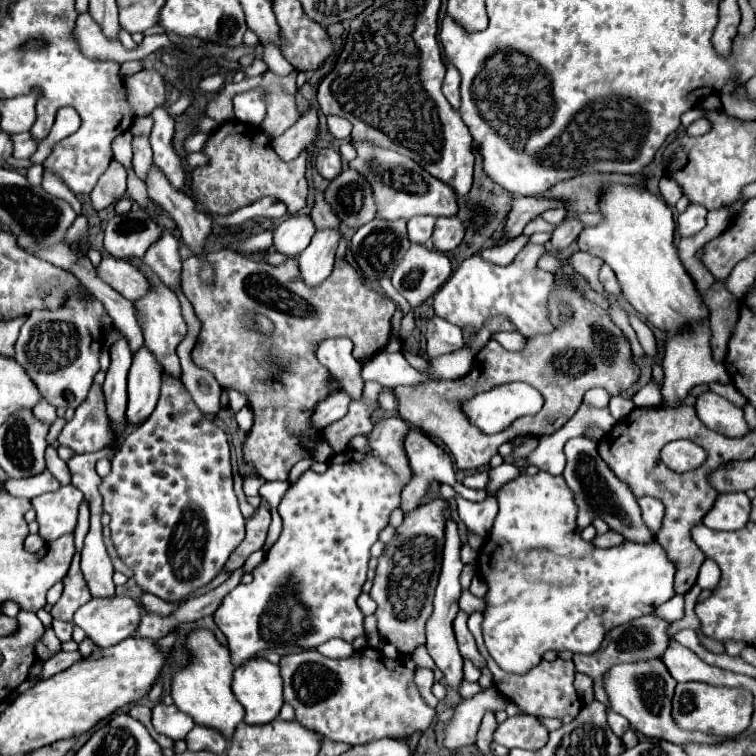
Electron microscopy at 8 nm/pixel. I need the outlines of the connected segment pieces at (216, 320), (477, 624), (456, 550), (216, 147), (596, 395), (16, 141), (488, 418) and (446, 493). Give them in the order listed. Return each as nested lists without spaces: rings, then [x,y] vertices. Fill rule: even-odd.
[[[218,250],[204,254],[204,258],[190,256],[188,260],[184,260],[182,290],[186,298],[192,302],[198,320],[202,322],[202,332],[200,332],[202,346],[198,344],[192,350],[194,364],[212,372],[222,386],[234,388],[238,392],[246,392],[250,398],[250,406],[254,408],[254,426],[248,432],[246,440],[242,442],[244,462],[252,466],[260,474],[260,478],[268,482],[286,480],[290,468],[298,460],[310,458],[310,454],[300,444],[296,444],[292,432],[310,434],[310,436],[318,434],[314,428],[310,428],[312,406],[316,406],[320,398],[330,394],[326,384],[330,373],[314,356],[316,342],[320,342],[320,338],[346,336],[354,342],[354,356],[358,360],[374,354],[376,350],[380,352],[390,338],[390,318],[396,310],[394,302],[374,292],[346,260],[336,260],[330,278],[316,288],[308,288],[304,286],[304,282],[300,282],[300,270],[296,266],[296,258],[288,258],[286,264],[282,266],[270,266],[266,262],[256,262],[252,258],[240,256],[232,250]],[[200,262],[212,264],[214,268],[212,282],[200,280]],[[244,310],[256,310],[268,316],[276,324],[276,334],[272,334],[272,338],[260,338],[254,330],[248,330],[248,326],[240,322],[240,318],[244,318]]]
[[[472,612],[470,614],[470,620],[468,620],[468,628],[472,630],[474,638],[476,638],[476,644],[478,644],[478,650],[480,654],[486,658],[488,662],[488,668],[490,672],[494,674],[494,686],[510,700],[514,702],[520,710],[526,710],[526,714],[532,714],[532,716],[550,716],[550,718],[562,718],[566,714],[570,716],[578,716],[578,712],[582,710],[582,700],[578,698],[576,690],[574,690],[574,664],[572,662],[566,662],[566,660],[552,660],[552,662],[546,662],[542,660],[538,666],[534,666],[532,670],[528,670],[526,674],[508,674],[504,670],[498,668],[498,664],[492,660],[492,656],[488,654],[486,646],[484,646],[484,638],[482,638],[482,620],[484,620],[484,614],[482,612]]]
[[[448,520],[446,526],[446,544],[444,544],[444,560],[442,560],[442,572],[440,572],[440,582],[436,588],[436,596],[434,596],[434,612],[432,618],[428,620],[426,626],[426,636],[428,636],[428,654],[432,656],[432,660],[436,662],[436,666],[444,672],[446,684],[454,690],[460,688],[460,682],[464,678],[462,674],[462,656],[458,652],[456,646],[456,638],[454,638],[454,630],[452,630],[452,622],[456,618],[458,612],[458,598],[460,598],[460,572],[462,572],[462,562],[460,562],[460,538],[458,538],[458,530],[456,524],[452,520]]]
[[[224,122],[208,140],[206,148],[204,148],[206,156],[210,158],[208,166],[200,166],[192,172],[192,182],[196,188],[196,200],[202,202],[202,210],[204,212],[212,212],[212,214],[232,214],[264,196],[272,196],[280,202],[286,204],[288,214],[296,214],[306,206],[306,198],[308,198],[308,182],[306,182],[306,164],[308,164],[308,152],[302,150],[302,154],[294,160],[294,162],[282,162],[278,158],[278,154],[274,154],[272,146],[270,146],[270,138],[254,126],[244,126],[244,122]]]
[[[592,388],[592,390],[586,392],[584,400],[586,400],[588,404],[592,404],[592,406],[608,406],[610,394],[608,394],[604,388]]]
[[[22,132],[22,134],[14,134],[12,136],[12,144],[14,144],[14,158],[30,158],[36,152],[36,142],[32,140],[30,132]]]
[[[526,382],[496,386],[494,390],[478,394],[462,406],[470,422],[486,434],[496,434],[504,430],[518,415],[528,412],[528,409],[541,408],[542,394]]]
[[[442,484],[440,486],[440,494],[442,498],[456,498],[458,502],[458,514],[460,514],[460,520],[466,524],[466,528],[474,534],[478,534],[482,540],[486,540],[490,536],[490,530],[492,530],[492,524],[494,524],[494,518],[496,518],[496,512],[498,512],[498,504],[496,504],[496,498],[486,498],[484,502],[468,502],[464,500],[460,494],[456,494],[448,484]]]

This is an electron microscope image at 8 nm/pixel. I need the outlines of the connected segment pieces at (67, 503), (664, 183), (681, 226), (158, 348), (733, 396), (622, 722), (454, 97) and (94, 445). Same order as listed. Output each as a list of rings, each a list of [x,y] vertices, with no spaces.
[[[62,486],[58,492],[42,494],[32,500],[36,520],[40,524],[40,536],[46,542],[58,540],[64,534],[74,532],[78,522],[78,508],[84,496],[74,486]]]
[[[666,176],[660,180],[660,194],[662,194],[662,198],[666,200],[668,206],[674,206],[682,198],[682,190]]]
[[[688,206],[688,210],[678,216],[676,224],[682,238],[694,236],[706,226],[706,210],[702,206]]]
[[[132,256],[127,261],[134,268],[138,268],[140,272],[144,272],[146,278],[148,278],[148,282],[152,284],[152,288],[148,290],[148,294],[144,296],[144,300],[136,300],[134,302],[134,306],[138,310],[138,322],[140,322],[143,329],[144,344],[154,353],[165,372],[168,372],[168,374],[180,374],[180,362],[178,362],[178,356],[176,356],[176,346],[184,340],[184,336],[188,332],[186,320],[182,316],[182,310],[180,310],[180,302],[178,302],[176,294],[172,290],[168,290],[164,286],[164,282],[150,268],[146,270],[142,266],[140,260],[142,258],[134,258]]]
[[[712,382],[712,384],[708,384],[708,388],[712,390],[712,392],[716,392],[716,394],[720,394],[720,396],[724,396],[726,400],[730,400],[730,402],[734,402],[736,406],[744,406],[748,400],[736,390],[736,386],[732,386],[732,384],[718,384],[718,382]]]
[[[608,712],[608,724],[610,724],[610,728],[612,728],[612,732],[618,736],[618,738],[622,738],[622,734],[630,728],[630,724],[628,724],[628,720],[624,718],[624,716],[620,716],[620,714],[616,714],[616,712]]]
[[[446,66],[446,78],[444,78],[444,96],[448,98],[448,102],[454,106],[454,110],[460,108],[460,74],[454,66]]]
[[[94,384],[90,388],[88,398],[82,402],[80,408],[76,408],[74,418],[60,432],[58,442],[62,446],[72,448],[76,454],[84,454],[106,448],[112,442],[112,438],[114,432],[104,410],[102,388]]]

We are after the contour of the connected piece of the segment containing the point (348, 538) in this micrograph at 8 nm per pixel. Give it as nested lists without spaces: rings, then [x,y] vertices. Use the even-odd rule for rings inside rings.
[[[390,416],[390,418],[378,418],[374,420],[372,424],[372,432],[366,436],[368,440],[368,446],[370,446],[370,452],[358,452],[358,450],[344,450],[340,454],[334,454],[330,460],[328,460],[328,470],[324,474],[316,474],[312,470],[306,470],[296,484],[292,484],[286,494],[282,496],[280,500],[280,506],[278,506],[278,512],[282,516],[282,534],[280,538],[276,540],[276,544],[266,552],[264,560],[252,570],[252,576],[254,580],[250,584],[238,584],[234,590],[230,590],[226,596],[224,596],[224,602],[220,604],[220,608],[214,612],[214,620],[218,624],[218,628],[224,632],[224,636],[228,638],[228,650],[232,654],[232,660],[234,664],[238,666],[240,662],[252,658],[258,654],[258,650],[266,650],[266,648],[278,648],[278,646],[298,646],[298,648],[304,648],[304,650],[310,650],[310,648],[318,648],[320,644],[324,644],[326,640],[330,638],[340,638],[340,640],[346,640],[346,642],[354,642],[358,636],[364,636],[364,614],[360,612],[360,608],[356,606],[356,598],[360,596],[362,592],[362,586],[366,582],[366,572],[368,572],[368,560],[370,560],[370,548],[372,544],[378,540],[378,534],[388,526],[390,522],[390,514],[392,510],[396,510],[400,506],[400,492],[402,488],[410,482],[412,478],[412,470],[410,470],[410,464],[408,464],[408,456],[406,456],[406,450],[404,450],[404,440],[408,436],[408,432],[412,430],[412,426],[408,422],[404,422],[402,418],[398,416]]]

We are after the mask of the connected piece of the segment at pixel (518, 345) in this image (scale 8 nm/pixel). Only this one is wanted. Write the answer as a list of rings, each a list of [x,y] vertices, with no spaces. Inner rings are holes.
[[[498,332],[492,336],[494,340],[498,340],[506,350],[522,350],[524,344],[526,344],[526,338],[518,332]]]

